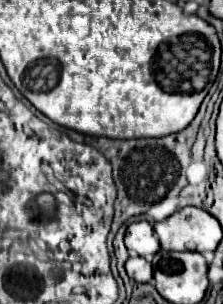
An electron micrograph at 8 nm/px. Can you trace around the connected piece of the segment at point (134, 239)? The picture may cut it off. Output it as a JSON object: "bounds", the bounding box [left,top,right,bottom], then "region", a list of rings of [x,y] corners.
{"bounds":[124,221,160,259],"region":[[[136,221],[136,223],[130,223],[128,229],[126,229],[126,235],[124,235],[124,243],[126,243],[126,249],[134,255],[140,255],[144,259],[152,259],[154,253],[160,249],[160,243],[158,243],[158,237],[156,233],[152,231],[152,225],[148,221]]]}

